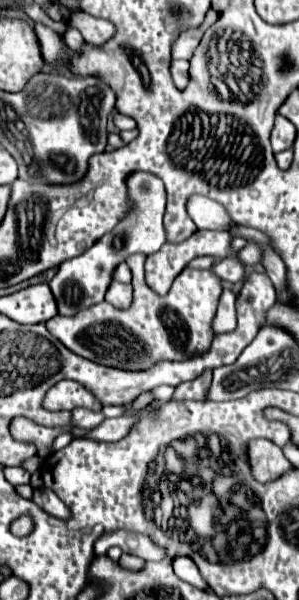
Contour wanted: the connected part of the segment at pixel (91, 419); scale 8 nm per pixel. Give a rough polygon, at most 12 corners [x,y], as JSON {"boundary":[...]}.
{"boundary":[[87,409],[71,411],[71,427],[93,429],[103,421],[103,413]]}

